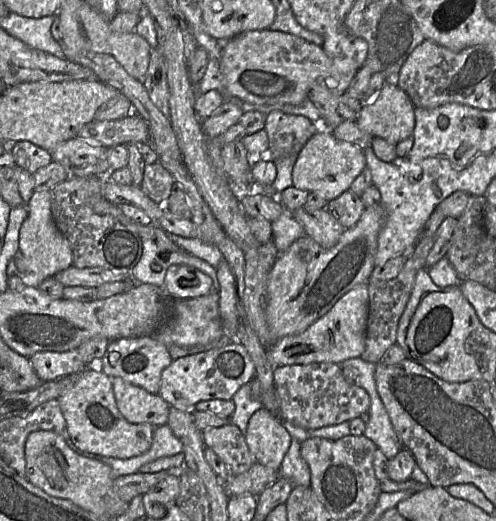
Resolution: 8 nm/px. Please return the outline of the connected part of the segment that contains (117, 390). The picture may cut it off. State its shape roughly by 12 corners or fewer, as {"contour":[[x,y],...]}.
{"contour":[[121,377],[116,405],[131,423],[167,424],[170,405]]}

